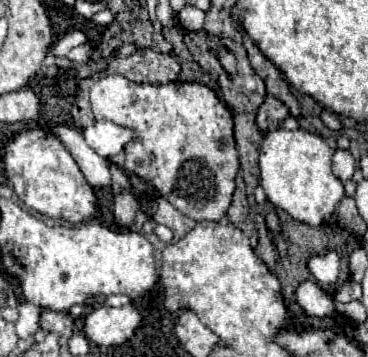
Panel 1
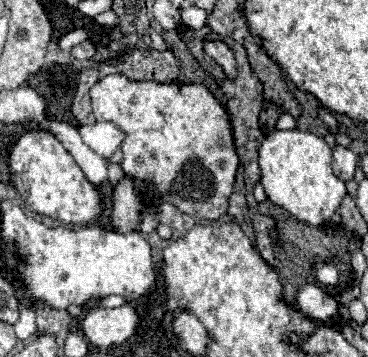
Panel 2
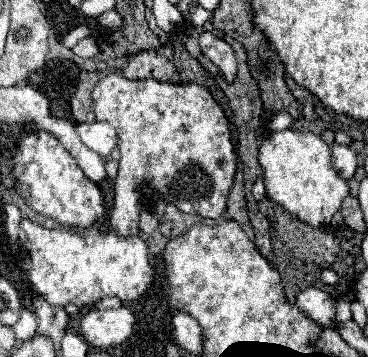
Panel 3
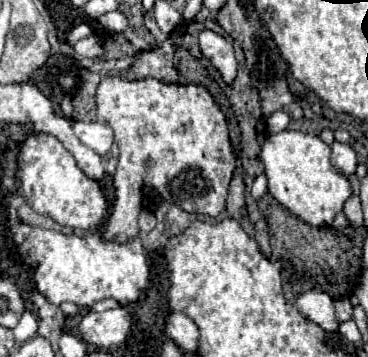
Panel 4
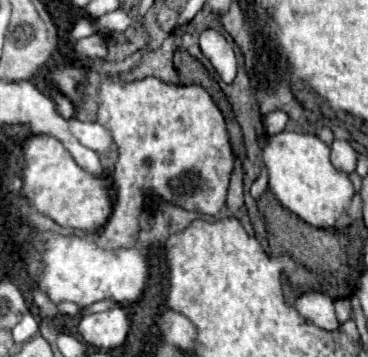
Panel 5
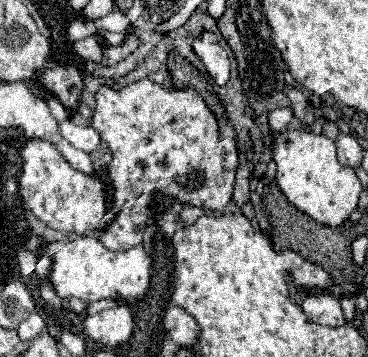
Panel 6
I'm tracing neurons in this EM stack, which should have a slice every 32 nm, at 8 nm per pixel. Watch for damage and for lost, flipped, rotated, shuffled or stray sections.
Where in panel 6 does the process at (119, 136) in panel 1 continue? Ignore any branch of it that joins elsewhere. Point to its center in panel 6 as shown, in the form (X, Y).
(83, 138)

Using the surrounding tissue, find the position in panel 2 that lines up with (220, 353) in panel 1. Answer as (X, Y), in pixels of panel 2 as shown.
(220, 353)

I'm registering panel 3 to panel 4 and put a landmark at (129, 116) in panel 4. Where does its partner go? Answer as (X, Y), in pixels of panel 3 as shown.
(129, 116)

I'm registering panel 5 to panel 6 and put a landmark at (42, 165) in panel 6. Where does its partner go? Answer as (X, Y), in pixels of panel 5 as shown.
(48, 162)

